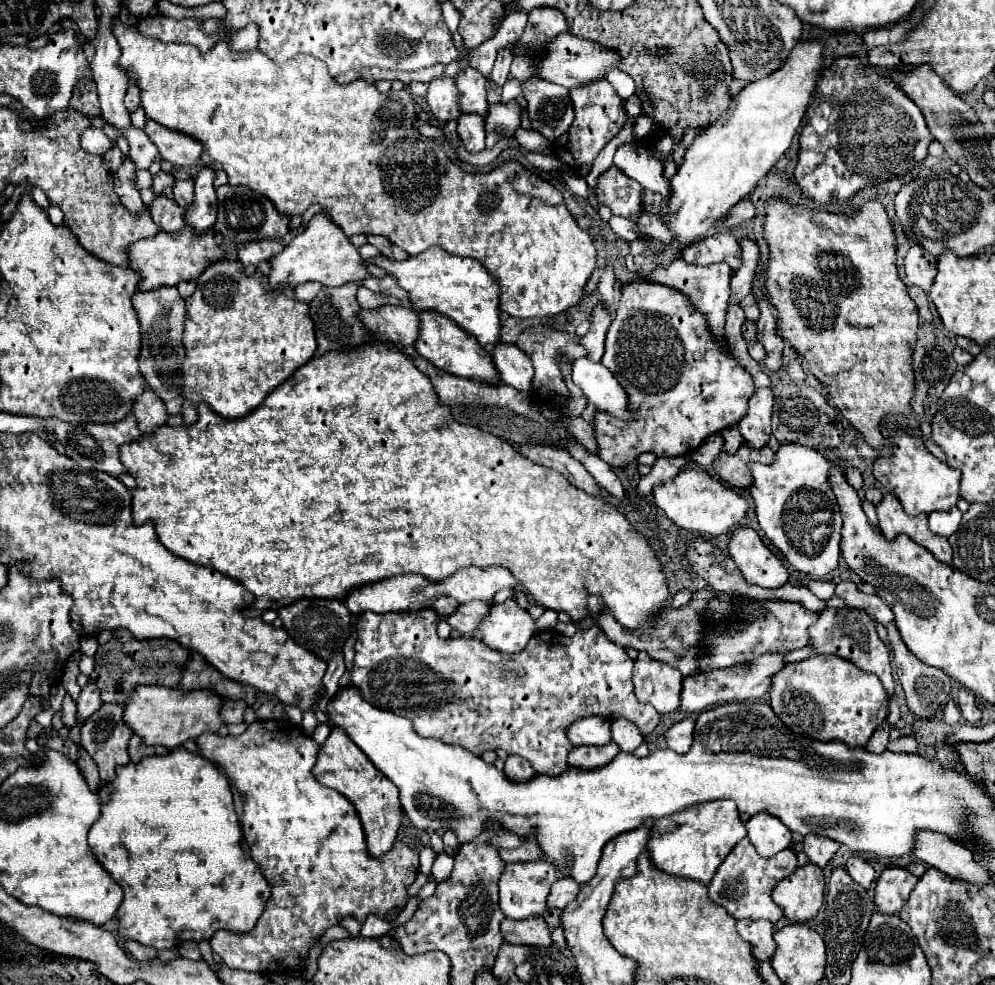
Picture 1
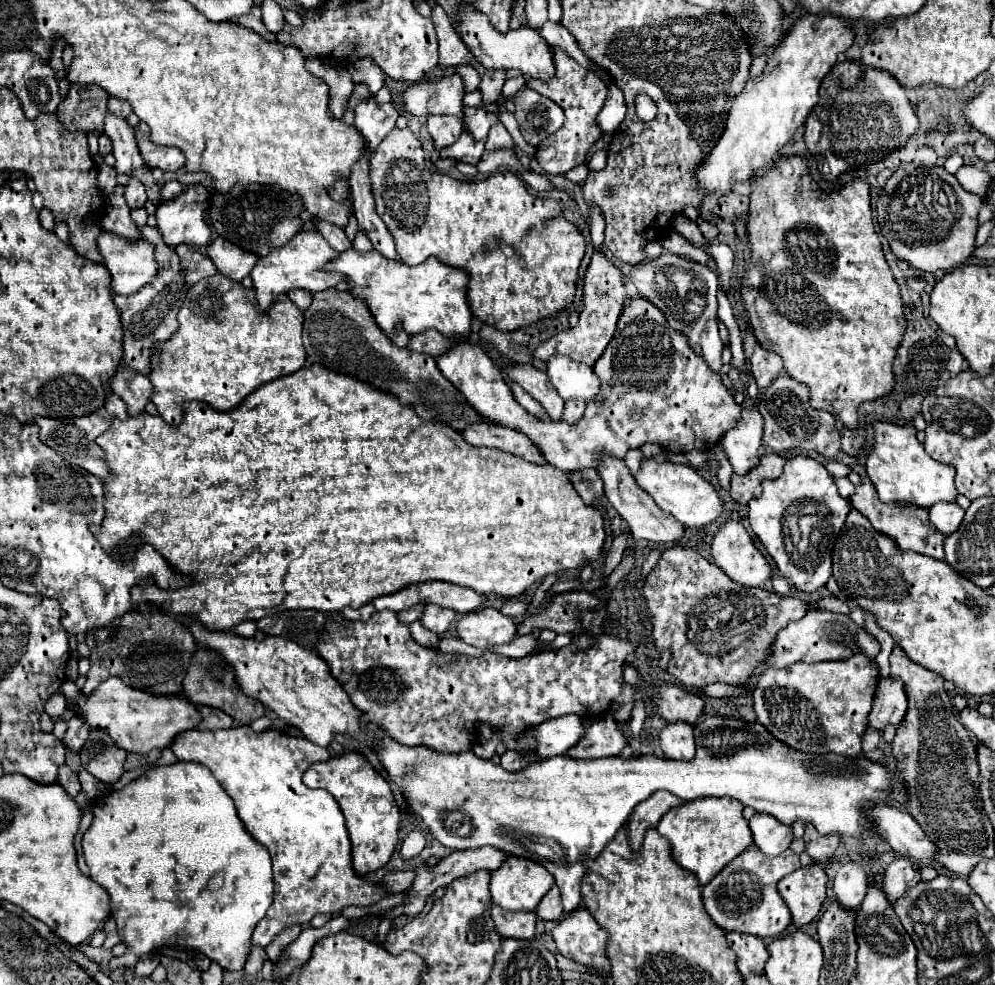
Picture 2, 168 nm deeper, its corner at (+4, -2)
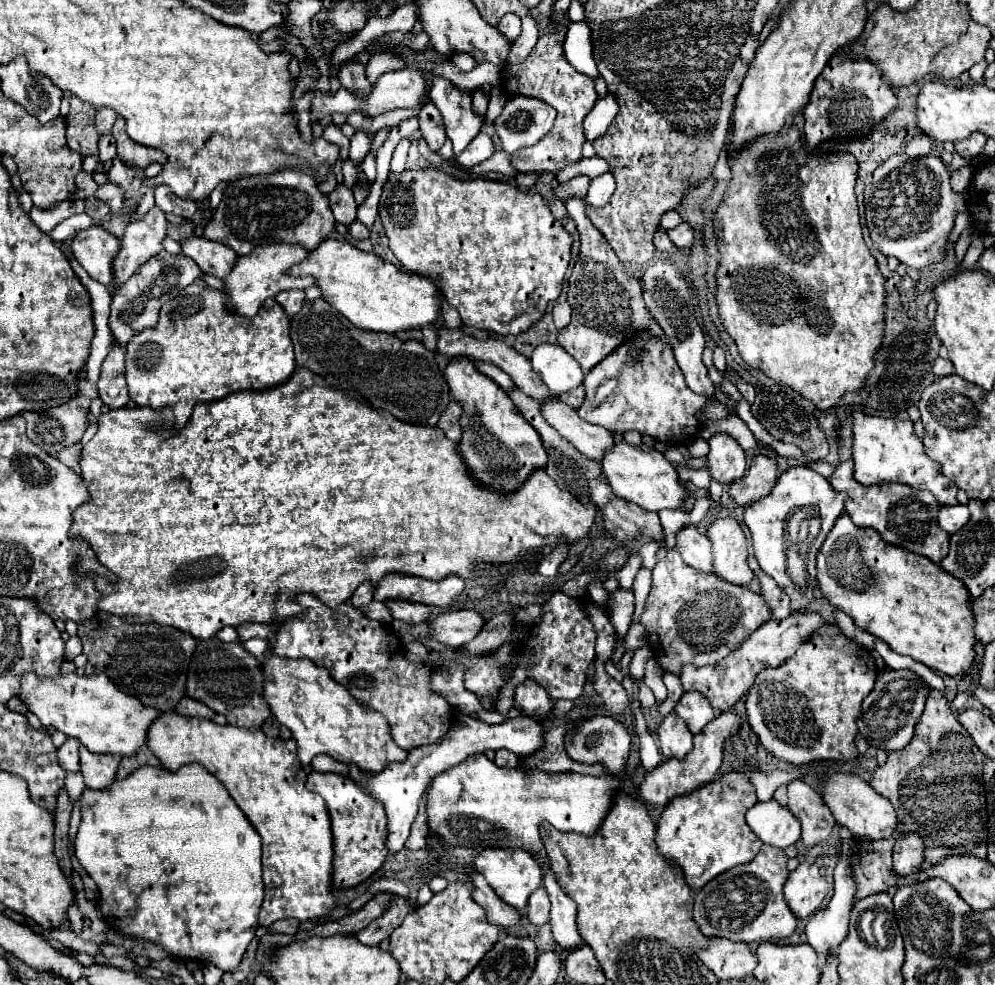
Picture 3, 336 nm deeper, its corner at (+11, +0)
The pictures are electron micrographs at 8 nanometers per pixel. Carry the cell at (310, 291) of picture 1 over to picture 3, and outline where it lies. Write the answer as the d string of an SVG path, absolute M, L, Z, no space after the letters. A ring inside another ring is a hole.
M291 289L291 291L281 291L275 299L283 305L287 315L293 317L295 313L299 313L299 309L301 309L301 305L305 301L305 293L299 291L299 289Z

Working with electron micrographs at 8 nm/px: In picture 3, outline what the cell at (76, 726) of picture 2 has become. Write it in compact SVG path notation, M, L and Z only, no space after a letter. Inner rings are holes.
M67 737L67 741L57 749L57 757L65 771L79 771L79 741Z

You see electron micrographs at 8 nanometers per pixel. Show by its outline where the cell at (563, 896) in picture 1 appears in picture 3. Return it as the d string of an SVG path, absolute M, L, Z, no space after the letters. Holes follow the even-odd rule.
M539 887L531 897L527 905L527 917L533 925L545 925L549 921L549 901L547 901L547 891Z

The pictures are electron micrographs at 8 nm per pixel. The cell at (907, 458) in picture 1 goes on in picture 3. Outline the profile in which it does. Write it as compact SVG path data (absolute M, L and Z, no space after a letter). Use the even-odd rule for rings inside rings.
M853 413L853 461L855 479L861 485L879 483L905 483L913 489L925 489L935 495L941 505L957 503L957 487L943 477L939 465L925 455L921 439L913 433L913 423L909 419L885 419L871 417L865 413Z

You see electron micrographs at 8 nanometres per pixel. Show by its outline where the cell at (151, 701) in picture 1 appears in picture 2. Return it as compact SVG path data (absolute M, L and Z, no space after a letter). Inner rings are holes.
M118 677L106 679L90 695L84 695L80 691L78 697L66 707L72 709L74 715L84 719L90 729L106 731L110 739L128 753L148 753L152 749L164 749L178 733L196 729L200 725L200 713L188 699L158 699L156 695L146 695L144 691L126 687Z

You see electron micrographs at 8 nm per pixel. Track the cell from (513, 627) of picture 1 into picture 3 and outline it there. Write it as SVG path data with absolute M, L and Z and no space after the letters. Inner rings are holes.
M457 609L457 611L445 611L435 619L431 619L429 633L443 645L461 647L467 645L473 637L477 637L483 625L485 619L477 611Z

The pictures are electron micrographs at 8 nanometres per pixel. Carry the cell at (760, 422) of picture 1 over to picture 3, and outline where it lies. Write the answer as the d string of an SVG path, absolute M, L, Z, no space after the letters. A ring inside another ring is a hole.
M717 433L709 439L709 473L719 483L731 483L743 477L747 457L741 445L727 433Z

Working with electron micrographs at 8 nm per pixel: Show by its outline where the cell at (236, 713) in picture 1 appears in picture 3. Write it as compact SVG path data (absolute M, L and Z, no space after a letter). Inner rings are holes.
M187 695L179 701L175 711L179 715L183 715L183 717L203 717L203 719L213 719L215 717L215 711L207 709L207 705L199 703L199 701L195 701L195 699L187 697Z

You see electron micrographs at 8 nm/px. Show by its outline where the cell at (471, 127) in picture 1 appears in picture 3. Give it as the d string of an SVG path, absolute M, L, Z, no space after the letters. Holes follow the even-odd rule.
M477 133L477 137L467 145L467 149L457 155L457 161L463 165L463 167L473 167L485 159L489 159L493 155L495 147L493 147L493 141L487 133Z

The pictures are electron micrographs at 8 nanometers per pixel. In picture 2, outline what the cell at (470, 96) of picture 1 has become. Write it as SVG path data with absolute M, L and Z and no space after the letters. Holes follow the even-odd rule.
M444 75L410 85L402 97L400 107L410 115L454 115L462 119L464 83L460 75Z

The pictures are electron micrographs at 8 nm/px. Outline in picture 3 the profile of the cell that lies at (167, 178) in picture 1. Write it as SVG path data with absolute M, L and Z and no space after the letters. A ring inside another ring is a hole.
M111 183L101 185L99 191L95 193L95 197L105 201L111 211L123 211L125 209L125 195L123 195L123 189L119 189L119 185L111 185Z

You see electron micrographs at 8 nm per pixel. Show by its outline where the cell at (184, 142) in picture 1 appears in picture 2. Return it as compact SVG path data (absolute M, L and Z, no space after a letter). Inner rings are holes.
M138 123L136 127L136 143L140 149L142 159L150 169L162 169L162 171L178 171L182 169L184 155L176 147L162 147L150 143L150 127L146 123Z

